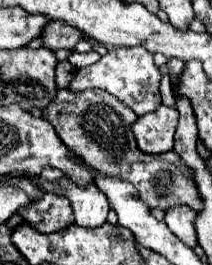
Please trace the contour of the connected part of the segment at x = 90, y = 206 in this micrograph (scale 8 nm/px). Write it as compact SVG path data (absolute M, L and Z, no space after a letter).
M67 175L55 183L43 181L41 177L31 177L31 179L37 181L43 187L43 191L47 191L47 193L65 195L71 201L77 225L99 227L107 221L107 213L109 213L107 197L95 185L79 189Z

